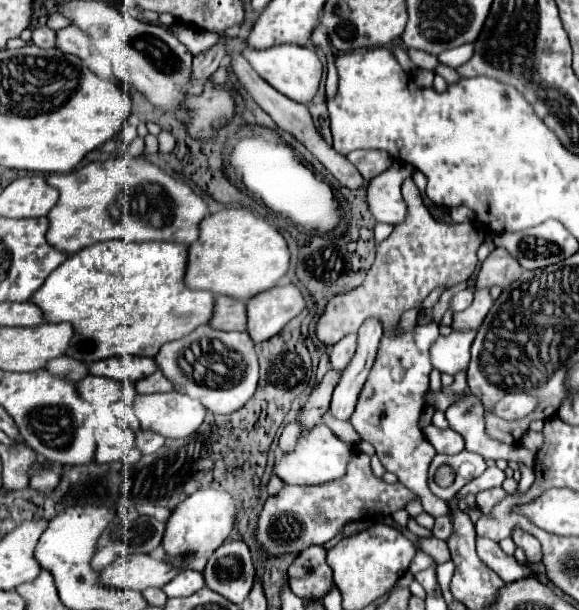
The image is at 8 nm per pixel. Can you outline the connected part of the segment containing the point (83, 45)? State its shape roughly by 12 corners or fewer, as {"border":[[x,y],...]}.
{"border":[[76,25],[56,33],[56,47],[90,57],[90,37]]}

